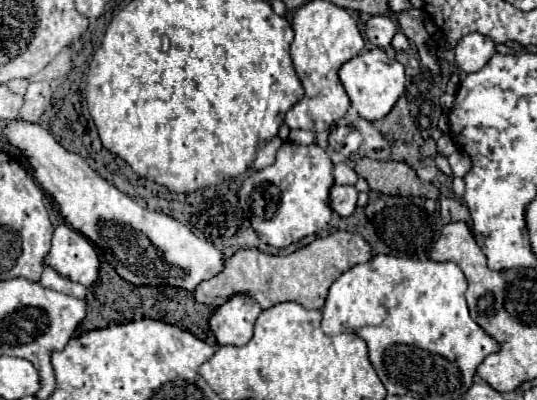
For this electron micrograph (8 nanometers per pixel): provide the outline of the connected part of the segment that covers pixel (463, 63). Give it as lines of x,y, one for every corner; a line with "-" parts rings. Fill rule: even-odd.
470,33
458,41
454,51
458,67
466,73
474,73
480,71
488,63
488,59
496,53
496,45
490,37
484,37
480,33

